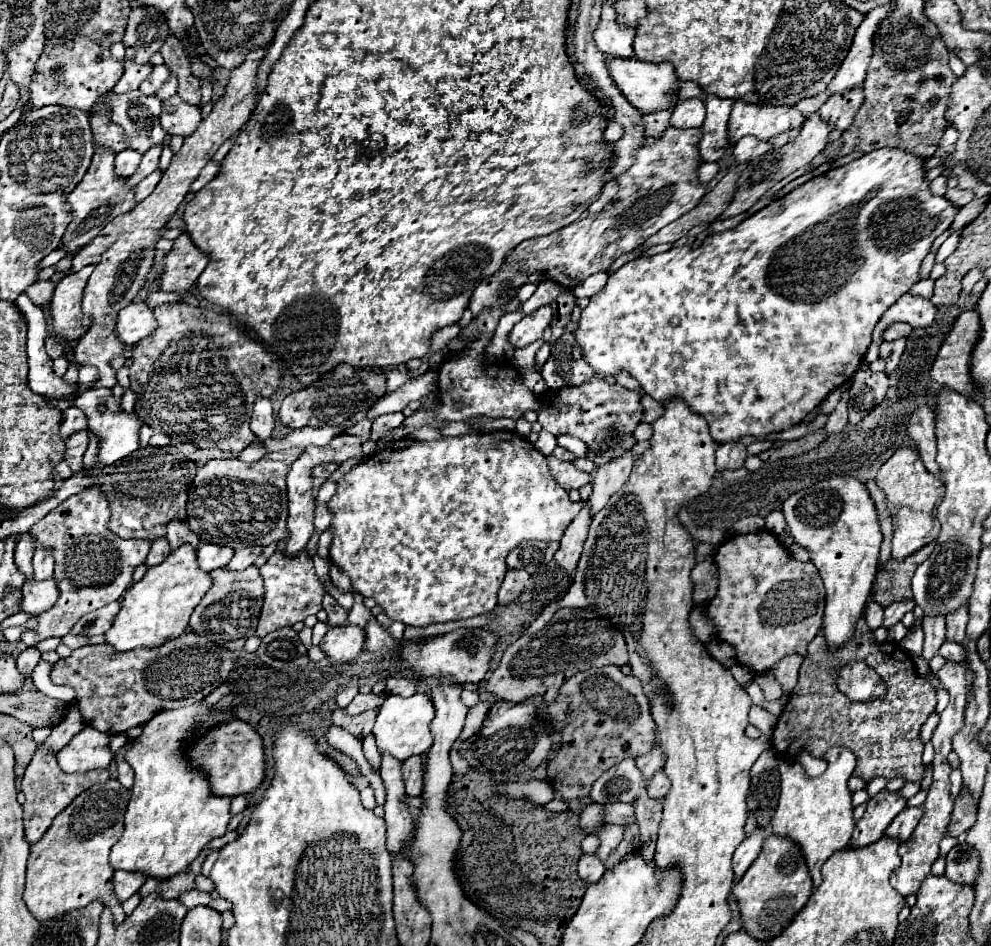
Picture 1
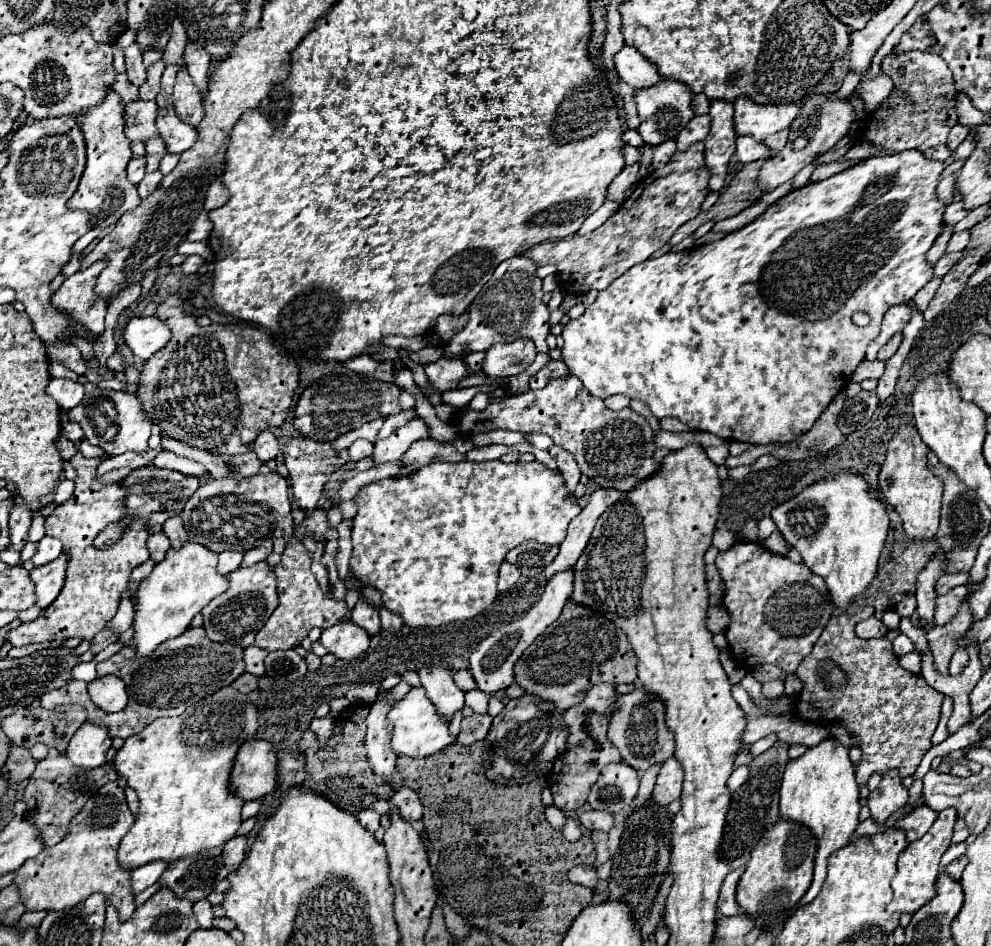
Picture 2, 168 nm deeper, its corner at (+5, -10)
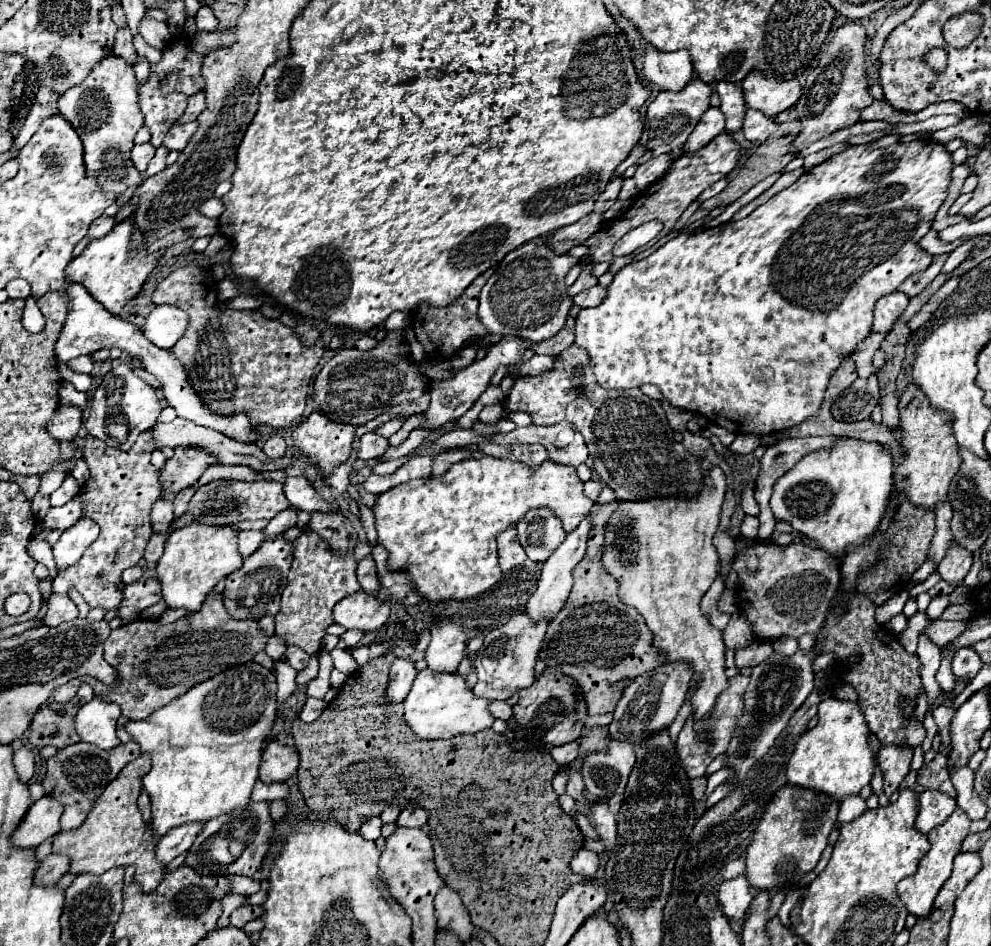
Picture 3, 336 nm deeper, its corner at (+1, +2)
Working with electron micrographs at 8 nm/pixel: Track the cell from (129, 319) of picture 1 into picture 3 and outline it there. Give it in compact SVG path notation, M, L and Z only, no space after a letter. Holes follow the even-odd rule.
M158 305L148 313L146 323L142 327L142 335L160 349L170 349L178 341L178 337L182 337L186 321L188 317L186 313L182 313L182 309Z

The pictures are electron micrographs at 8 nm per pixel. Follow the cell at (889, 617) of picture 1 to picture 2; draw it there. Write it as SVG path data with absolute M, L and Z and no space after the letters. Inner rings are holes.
M912 595L912 597L902 599L902 601L894 607L894 611L896 611L898 615L902 615L902 617L910 617L910 615L916 611L916 597Z

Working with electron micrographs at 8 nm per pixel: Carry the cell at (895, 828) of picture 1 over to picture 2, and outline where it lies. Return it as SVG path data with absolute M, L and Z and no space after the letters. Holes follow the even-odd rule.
M922 805L922 807L914 809L908 817L900 819L896 823L896 827L904 829L906 831L906 841L912 843L912 841L920 839L932 827L932 823L936 821L936 817L938 817L938 813L934 809L930 809L928 805Z

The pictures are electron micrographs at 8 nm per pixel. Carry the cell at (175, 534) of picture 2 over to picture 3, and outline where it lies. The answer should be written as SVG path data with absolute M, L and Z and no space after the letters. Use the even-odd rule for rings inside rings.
M182 489L182 493L178 493L174 497L174 515L180 517L186 509L188 509L188 501L194 495L194 489Z

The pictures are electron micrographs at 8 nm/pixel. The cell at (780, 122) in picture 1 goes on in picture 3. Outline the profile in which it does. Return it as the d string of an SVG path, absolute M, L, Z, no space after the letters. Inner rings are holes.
M754 71L742 81L746 107L762 111L766 117L776 117L778 113L796 105L802 95L802 87L796 79L792 81L770 81L762 73Z

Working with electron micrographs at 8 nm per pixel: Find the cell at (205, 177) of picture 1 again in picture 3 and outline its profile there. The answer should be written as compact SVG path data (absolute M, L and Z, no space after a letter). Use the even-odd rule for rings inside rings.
M213 197L204 202L198 211L200 211L200 215L204 215L208 219L218 219L224 212L224 205L220 199Z

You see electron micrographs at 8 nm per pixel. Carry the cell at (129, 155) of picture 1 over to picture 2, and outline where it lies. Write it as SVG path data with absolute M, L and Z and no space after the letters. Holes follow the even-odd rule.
M140 157L140 159L132 159L126 167L126 173L128 173L128 179L138 185L142 181L142 177L146 175L146 159Z

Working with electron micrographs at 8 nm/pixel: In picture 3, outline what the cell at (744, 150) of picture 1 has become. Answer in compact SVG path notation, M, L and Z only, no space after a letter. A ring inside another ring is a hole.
M756 109L746 111L742 133L750 143L764 143L776 129L778 123L770 117L764 117L764 113L758 113Z

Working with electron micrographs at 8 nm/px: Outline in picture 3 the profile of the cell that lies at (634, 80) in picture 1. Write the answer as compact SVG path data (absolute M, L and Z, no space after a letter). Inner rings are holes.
M698 77L690 79L690 83L678 93L660 91L646 109L646 117L650 119L648 121L648 127L650 127L648 149L652 149L652 153L656 157L662 153L668 153L668 151L674 151L674 159L680 157L686 137L692 133L692 129L698 123L698 119L702 117L702 113L710 107L710 95L712 95L712 87L702 83ZM662 119L666 119L666 121L662 121Z

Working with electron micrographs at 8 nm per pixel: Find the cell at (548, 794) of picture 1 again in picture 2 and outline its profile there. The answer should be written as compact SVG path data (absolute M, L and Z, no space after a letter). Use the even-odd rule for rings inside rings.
M552 805L552 807L546 807L546 819L548 819L558 831L562 831L564 825L566 825L566 813L560 811L560 809L556 809L554 805Z

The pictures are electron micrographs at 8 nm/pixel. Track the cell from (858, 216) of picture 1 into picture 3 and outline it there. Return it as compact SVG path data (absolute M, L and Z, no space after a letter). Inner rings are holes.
M934 139L894 143L884 149L866 149L864 145L850 145L846 151L806 171L796 183L776 193L748 217L740 221L728 221L720 227L712 227L702 233L680 233L678 237L658 247L646 259L622 267L616 273L614 281L610 283L606 299L598 307L580 309L580 313L576 315L574 343L588 351L596 381L604 389L628 389L652 383L674 407L700 413L706 419L718 423L720 427L726 427L730 433L738 435L752 433L764 437L778 433L782 429L796 427L814 413L818 413L832 373L838 369L842 359L850 357L856 345L870 335L876 301L888 293L898 291L898 287L910 275L930 267L934 257L926 253L918 245L918 241L932 229L936 211L946 199L946 189L950 185L950 171L952 171L952 153Z

